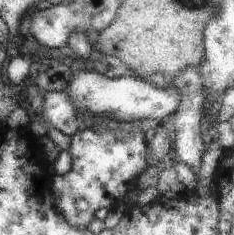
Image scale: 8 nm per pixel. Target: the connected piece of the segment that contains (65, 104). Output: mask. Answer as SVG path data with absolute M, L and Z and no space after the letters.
M66 90L46 93L43 109L37 112L35 123L29 126L36 135L45 134L48 126L59 128L61 132L71 134L72 138L79 132L79 110Z

